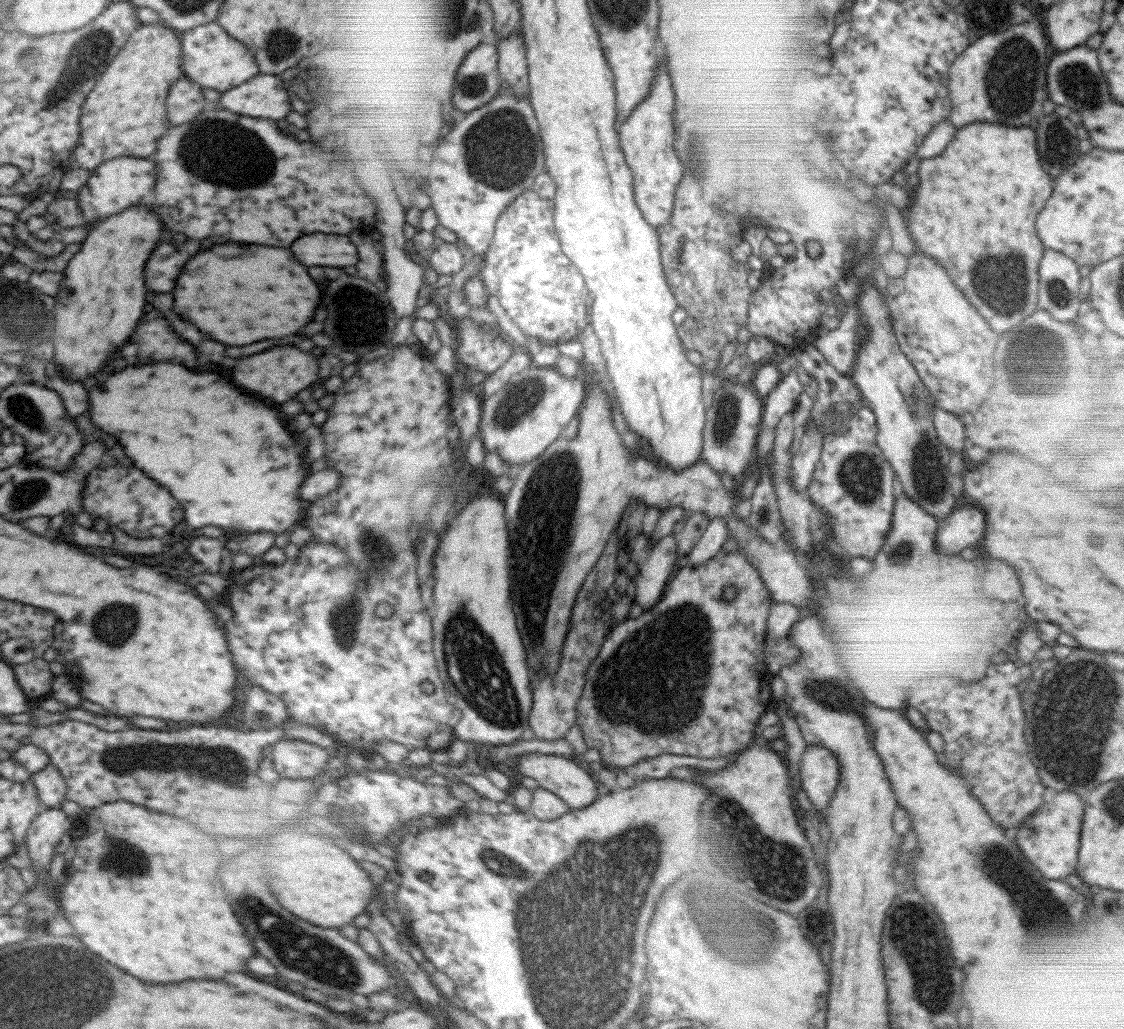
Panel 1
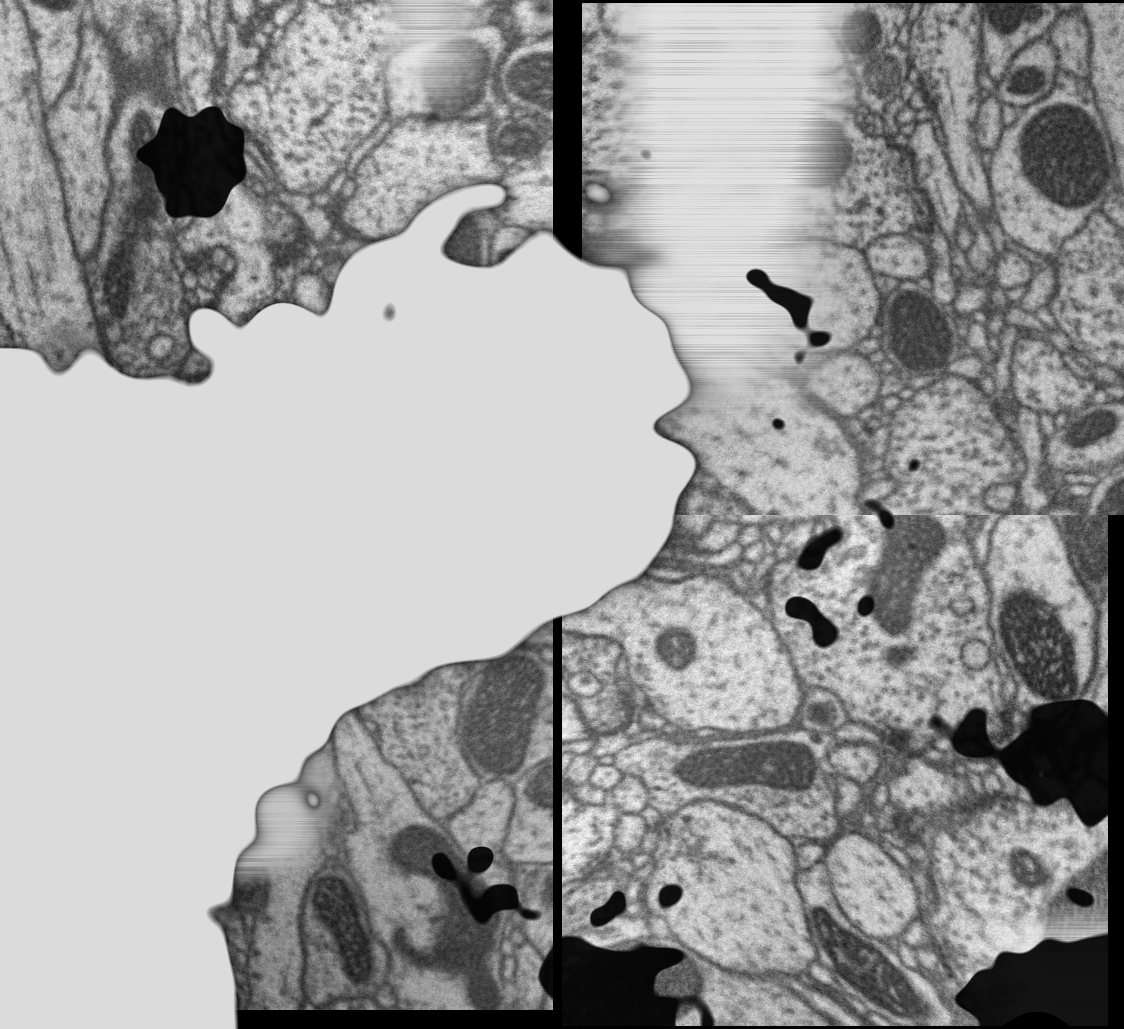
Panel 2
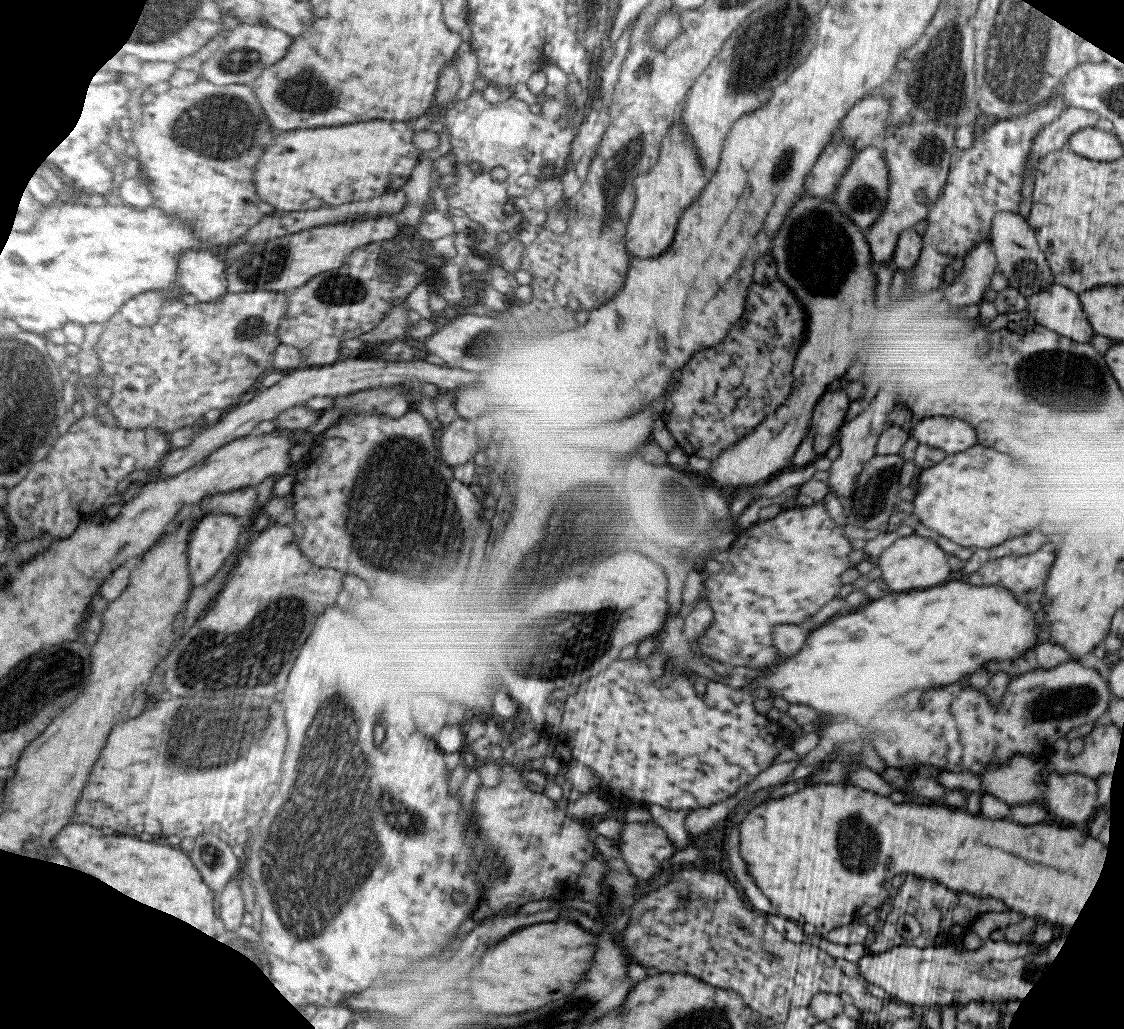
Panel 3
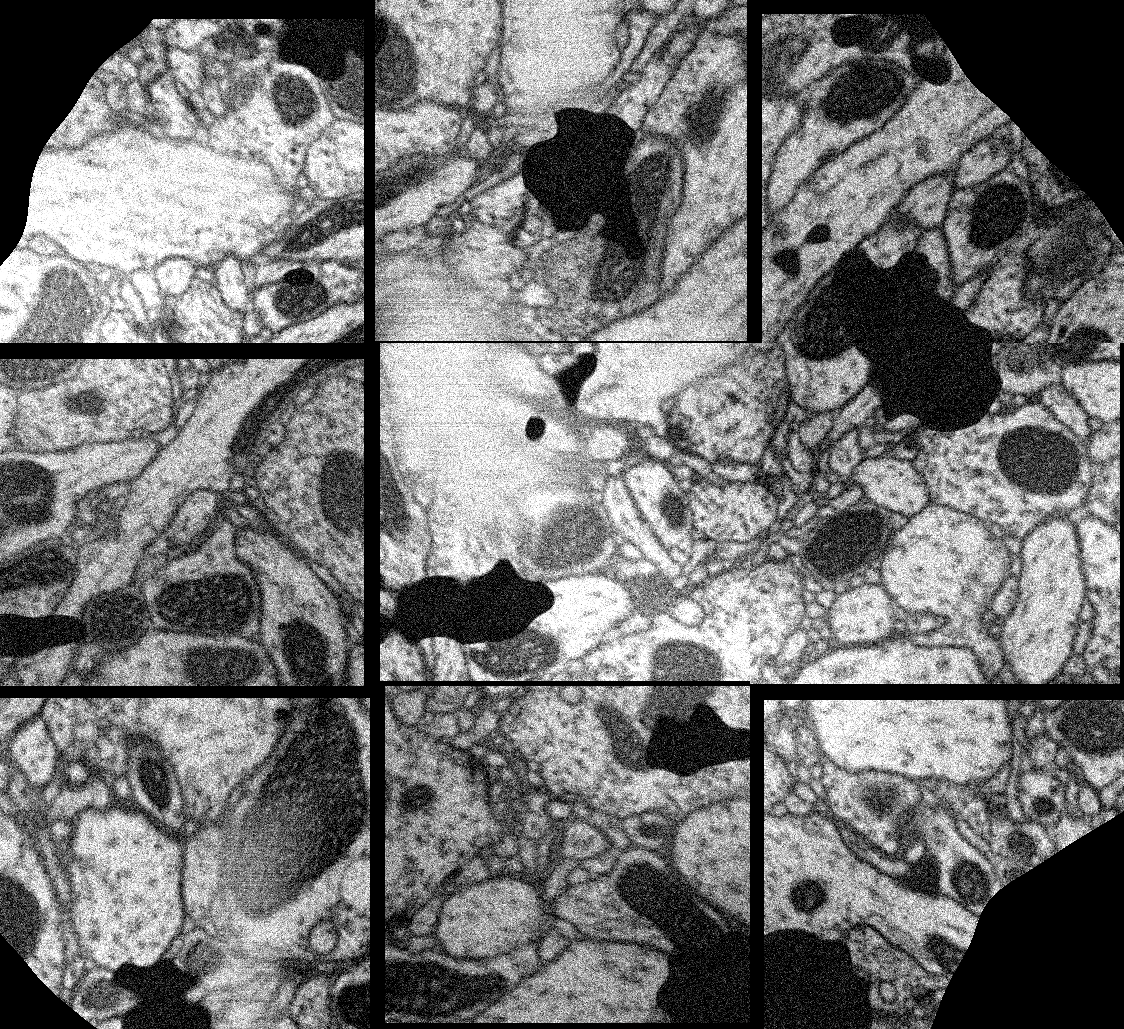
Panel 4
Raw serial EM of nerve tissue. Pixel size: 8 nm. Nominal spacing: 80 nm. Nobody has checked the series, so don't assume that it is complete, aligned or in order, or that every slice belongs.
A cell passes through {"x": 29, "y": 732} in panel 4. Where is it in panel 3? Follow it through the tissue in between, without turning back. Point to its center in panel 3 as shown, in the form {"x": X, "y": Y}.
{"x": 165, "y": 906}

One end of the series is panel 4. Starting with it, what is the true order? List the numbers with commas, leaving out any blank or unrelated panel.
4, 2, 1, 3

